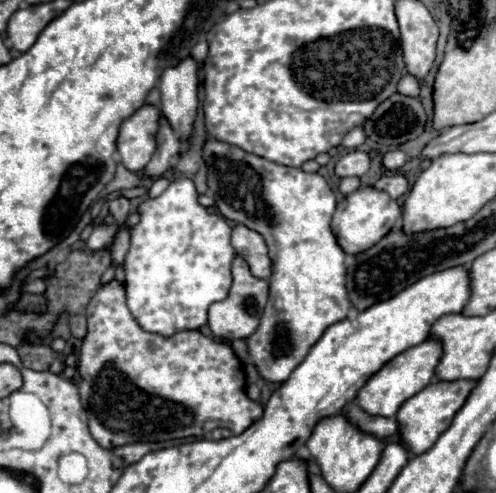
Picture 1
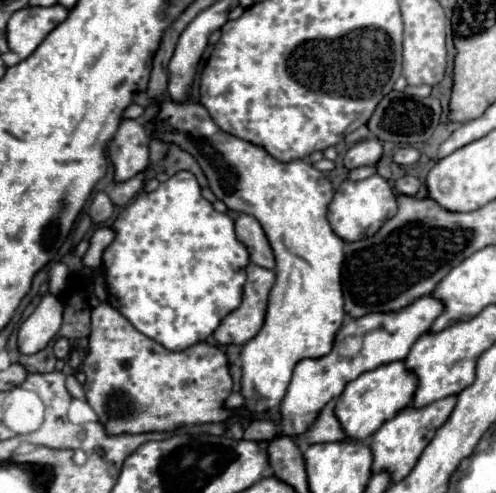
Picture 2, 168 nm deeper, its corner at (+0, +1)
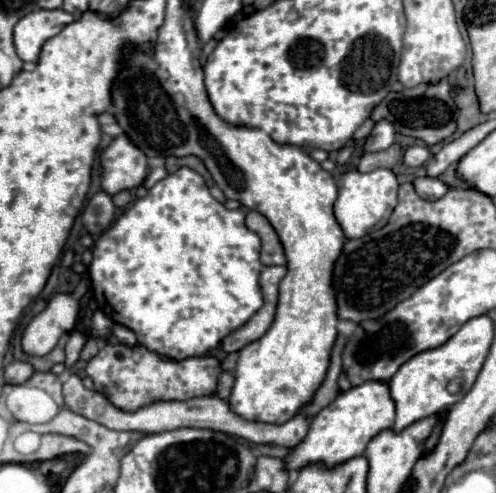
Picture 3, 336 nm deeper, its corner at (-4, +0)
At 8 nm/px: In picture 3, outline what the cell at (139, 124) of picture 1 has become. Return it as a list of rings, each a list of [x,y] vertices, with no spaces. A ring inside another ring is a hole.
[[[128,134],[114,138],[112,144],[100,154],[100,162],[104,168],[102,188],[108,194],[138,188],[148,174],[148,158]]]

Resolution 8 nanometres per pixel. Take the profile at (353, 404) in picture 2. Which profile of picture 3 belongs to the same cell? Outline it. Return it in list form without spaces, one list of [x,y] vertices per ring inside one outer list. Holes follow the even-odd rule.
[[[368,380],[360,386],[354,386],[346,392],[340,392],[338,398],[316,414],[310,424],[308,436],[292,448],[286,464],[288,470],[302,468],[312,462],[324,462],[326,466],[336,466],[352,456],[364,454],[368,442],[382,430],[392,428],[396,420],[396,404],[388,392],[386,380]]]

